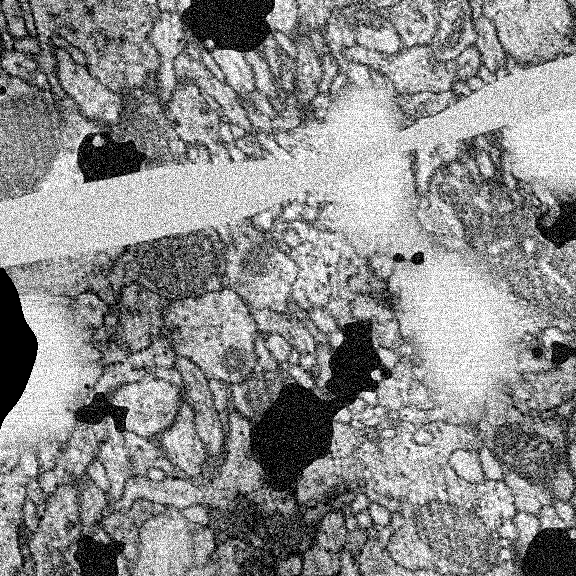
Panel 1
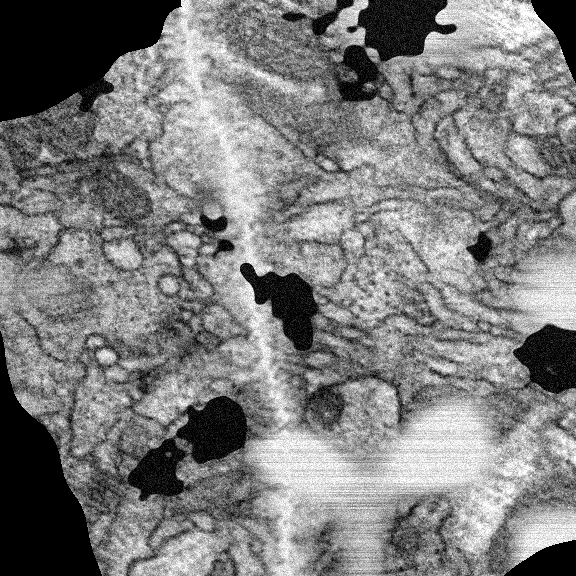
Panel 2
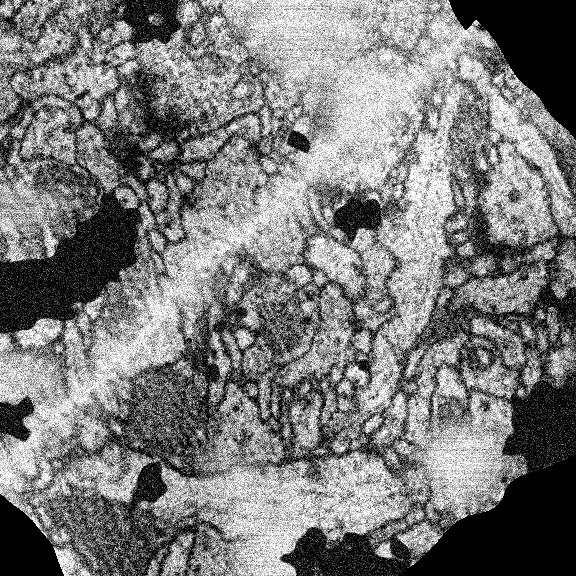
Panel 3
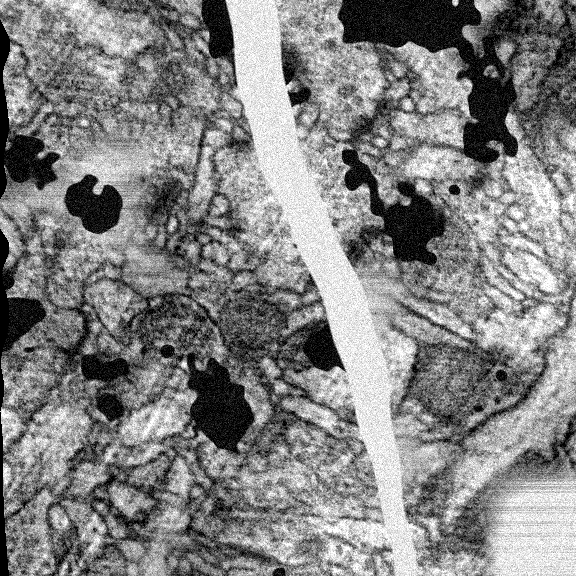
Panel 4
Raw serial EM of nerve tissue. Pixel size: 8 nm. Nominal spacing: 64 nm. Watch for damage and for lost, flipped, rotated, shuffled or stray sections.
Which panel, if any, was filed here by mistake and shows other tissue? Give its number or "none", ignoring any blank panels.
none

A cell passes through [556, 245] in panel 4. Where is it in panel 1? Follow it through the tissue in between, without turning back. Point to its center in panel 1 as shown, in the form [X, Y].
[562, 266]

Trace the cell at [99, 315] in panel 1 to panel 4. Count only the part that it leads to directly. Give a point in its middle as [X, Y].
[436, 454]

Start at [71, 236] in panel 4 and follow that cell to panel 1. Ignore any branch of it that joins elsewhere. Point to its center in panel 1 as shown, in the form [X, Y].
[321, 559]

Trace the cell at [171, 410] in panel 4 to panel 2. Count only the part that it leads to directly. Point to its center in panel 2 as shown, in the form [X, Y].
[186, 559]

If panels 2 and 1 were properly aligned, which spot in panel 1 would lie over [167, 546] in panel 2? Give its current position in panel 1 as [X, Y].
[186, 556]

